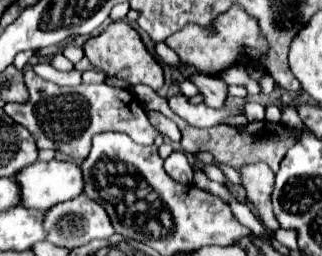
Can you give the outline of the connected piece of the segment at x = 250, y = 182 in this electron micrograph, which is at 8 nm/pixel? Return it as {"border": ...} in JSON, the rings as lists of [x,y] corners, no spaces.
{"border":[[[255,162],[241,166],[239,174],[241,174],[241,186],[247,192],[247,200],[259,212],[259,220],[263,222],[263,226],[271,232],[279,230],[281,226],[273,216],[273,208],[269,204],[269,194],[273,190],[273,180],[275,180],[271,168],[263,162]]]}

